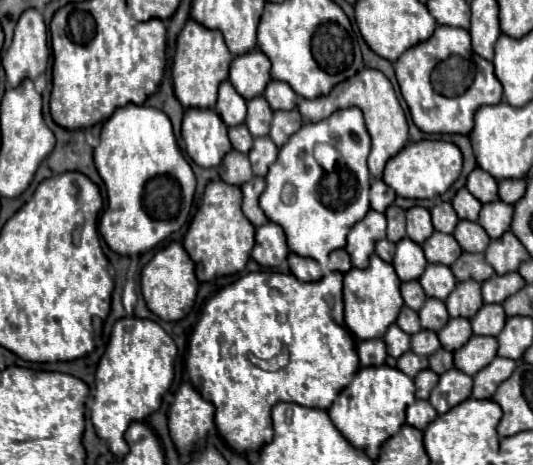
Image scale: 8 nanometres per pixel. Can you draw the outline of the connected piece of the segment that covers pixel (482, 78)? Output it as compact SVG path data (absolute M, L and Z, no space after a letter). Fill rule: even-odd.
M438 25L434 35L424 41L414 45L412 49L408 49L396 63L394 63L394 71L402 91L404 101L408 103L410 115L414 125L428 135L444 135L444 133L460 133L460 135L468 135L474 127L474 111L478 107L482 107L482 103L500 103L502 101L502 85L494 75L494 65L478 55L474 55L471 47L471 37L468 31L458 29L458 27L448 27L448 25ZM452 55L460 55L462 59L468 59L474 63L476 67L476 77L472 87L460 95L460 97L442 97L438 93L432 91L430 85L430 73L432 69L452 57Z

